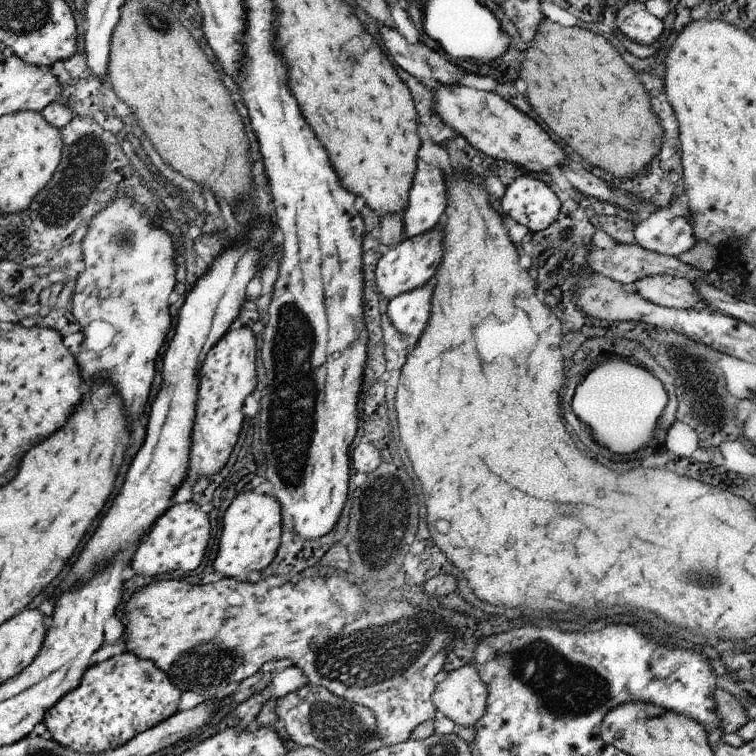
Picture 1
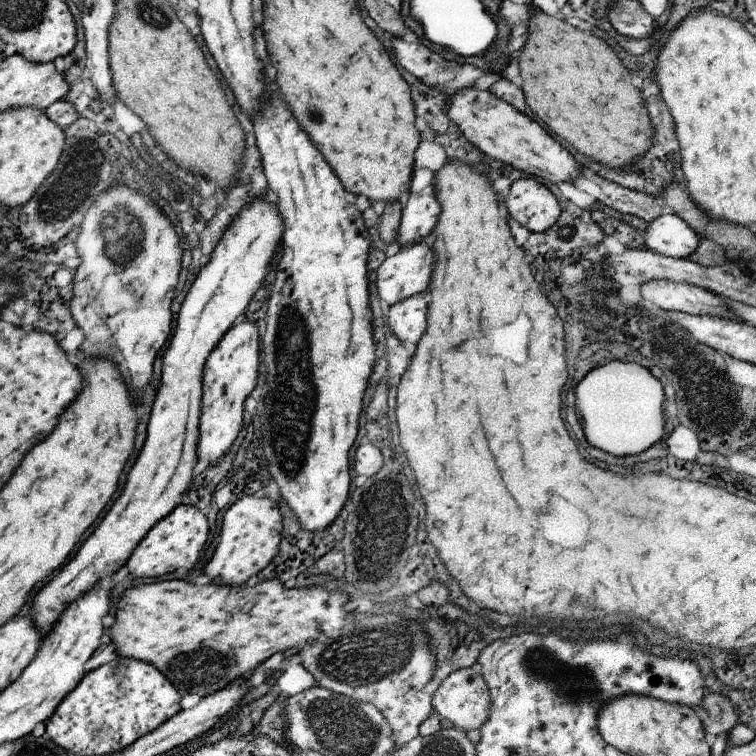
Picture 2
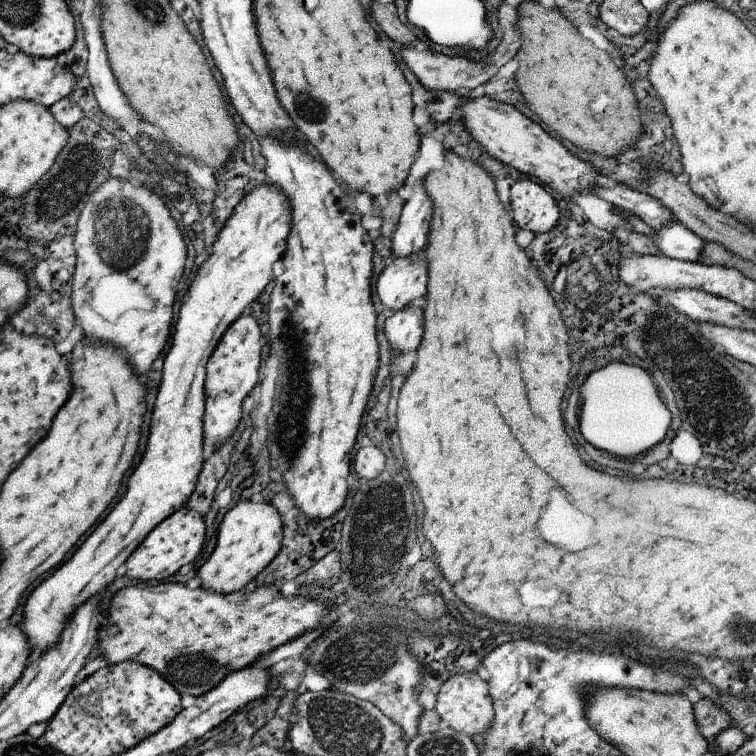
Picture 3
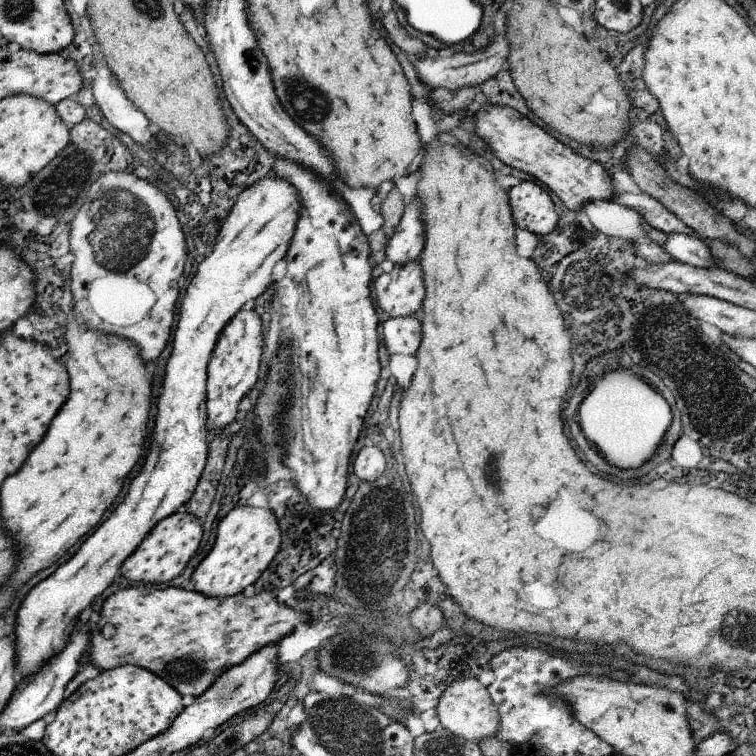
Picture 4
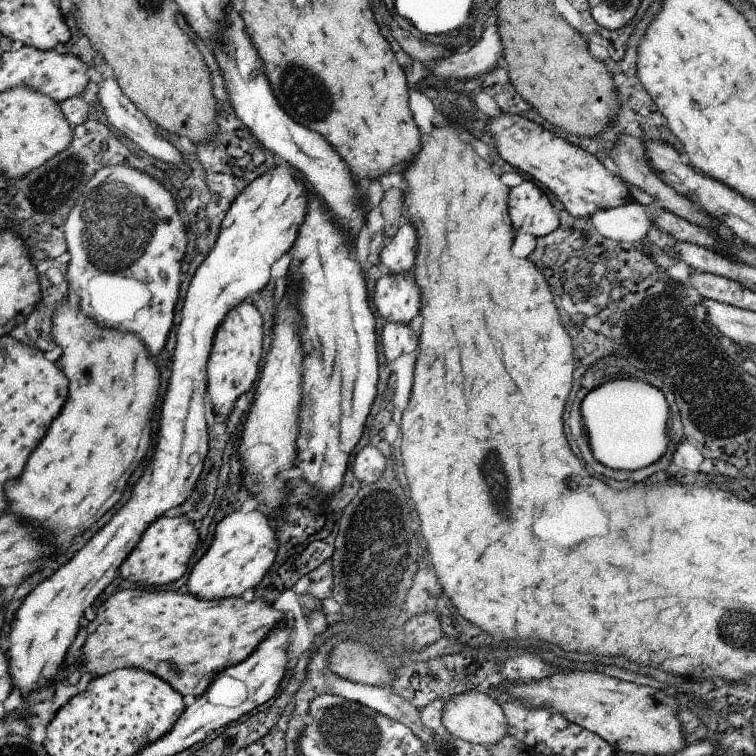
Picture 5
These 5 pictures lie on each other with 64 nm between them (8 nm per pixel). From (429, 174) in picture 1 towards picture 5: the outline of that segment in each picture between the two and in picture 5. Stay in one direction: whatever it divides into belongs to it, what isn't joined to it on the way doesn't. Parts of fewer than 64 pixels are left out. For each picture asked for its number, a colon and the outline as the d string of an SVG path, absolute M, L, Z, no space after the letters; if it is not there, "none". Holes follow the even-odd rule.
2: M415 170L413 186L409 188L409 200L401 208L401 222L395 238L395 250L405 246L415 246L421 242L435 226L439 204L433 198L433 178L431 170Z
3: M417 180L413 188L413 196L405 202L399 224L391 236L391 254L395 258L407 258L419 252L427 242L429 218L431 218L431 202L425 192L423 180Z
4: M415 198L405 206L401 222L395 228L395 234L389 238L385 248L385 260L395 264L407 264L417 258L423 248L423 228L419 222L419 206Z
5: M411 224L401 226L397 234L391 238L391 242L381 250L379 260L387 268L387 276L399 276L399 272L409 272L413 268L413 256L415 256L415 230Z

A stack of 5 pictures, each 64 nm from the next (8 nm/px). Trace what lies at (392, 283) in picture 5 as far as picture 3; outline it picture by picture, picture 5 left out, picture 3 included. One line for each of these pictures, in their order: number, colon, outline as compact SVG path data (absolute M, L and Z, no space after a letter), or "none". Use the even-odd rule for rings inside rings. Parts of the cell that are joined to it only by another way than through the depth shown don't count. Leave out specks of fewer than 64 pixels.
3: M411 254L407 258L395 258L393 264L377 276L375 294L391 312L403 312L407 304L425 294L425 286L425 260Z
4: M417 262L399 266L395 264L389 274L381 274L375 282L375 296L379 312L385 318L411 316L423 300L423 282Z

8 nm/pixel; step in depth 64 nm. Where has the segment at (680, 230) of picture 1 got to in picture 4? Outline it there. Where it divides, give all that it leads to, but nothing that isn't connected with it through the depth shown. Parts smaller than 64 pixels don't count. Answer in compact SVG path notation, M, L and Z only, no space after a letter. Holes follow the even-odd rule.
M683 234L669 236L669 240L663 244L663 256L703 270L709 270L713 264L717 264L715 258L711 258L705 242L701 242L695 236L683 236Z

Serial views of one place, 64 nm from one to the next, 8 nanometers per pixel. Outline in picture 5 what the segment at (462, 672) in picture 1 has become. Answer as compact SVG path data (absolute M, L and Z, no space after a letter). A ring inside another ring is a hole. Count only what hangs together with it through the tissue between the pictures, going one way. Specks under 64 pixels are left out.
M459 686L457 694L451 696L451 700L445 704L443 712L443 730L453 734L455 738L461 738L463 742L469 744L479 744L479 746L495 746L509 734L509 724L505 720L503 708L493 700L491 694L477 692L477 690L465 690Z

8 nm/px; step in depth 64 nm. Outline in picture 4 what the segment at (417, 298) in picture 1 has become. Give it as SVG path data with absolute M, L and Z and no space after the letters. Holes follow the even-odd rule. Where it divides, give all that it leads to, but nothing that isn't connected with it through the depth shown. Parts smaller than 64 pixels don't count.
M385 318L381 324L383 346L389 356L415 352L419 346L419 322L415 318Z

